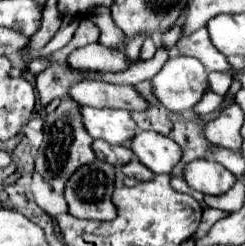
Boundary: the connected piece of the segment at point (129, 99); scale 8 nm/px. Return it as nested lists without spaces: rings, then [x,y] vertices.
[[[93,78],[75,82],[67,90],[67,96],[73,98],[77,104],[93,106],[93,108],[123,108],[123,110],[149,108],[147,102],[135,92],[133,86],[111,84],[111,82],[93,80]]]

